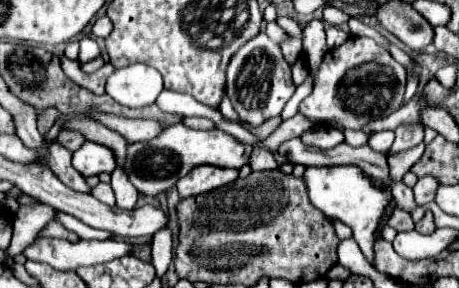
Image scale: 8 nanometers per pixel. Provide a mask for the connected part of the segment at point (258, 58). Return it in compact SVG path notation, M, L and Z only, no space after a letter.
M259 31L255 39L249 39L231 57L225 89L237 115L253 127L261 125L269 117L279 115L283 105L291 99L291 95L295 93L295 85L291 81L291 67L285 63L279 45L273 43L265 31Z

